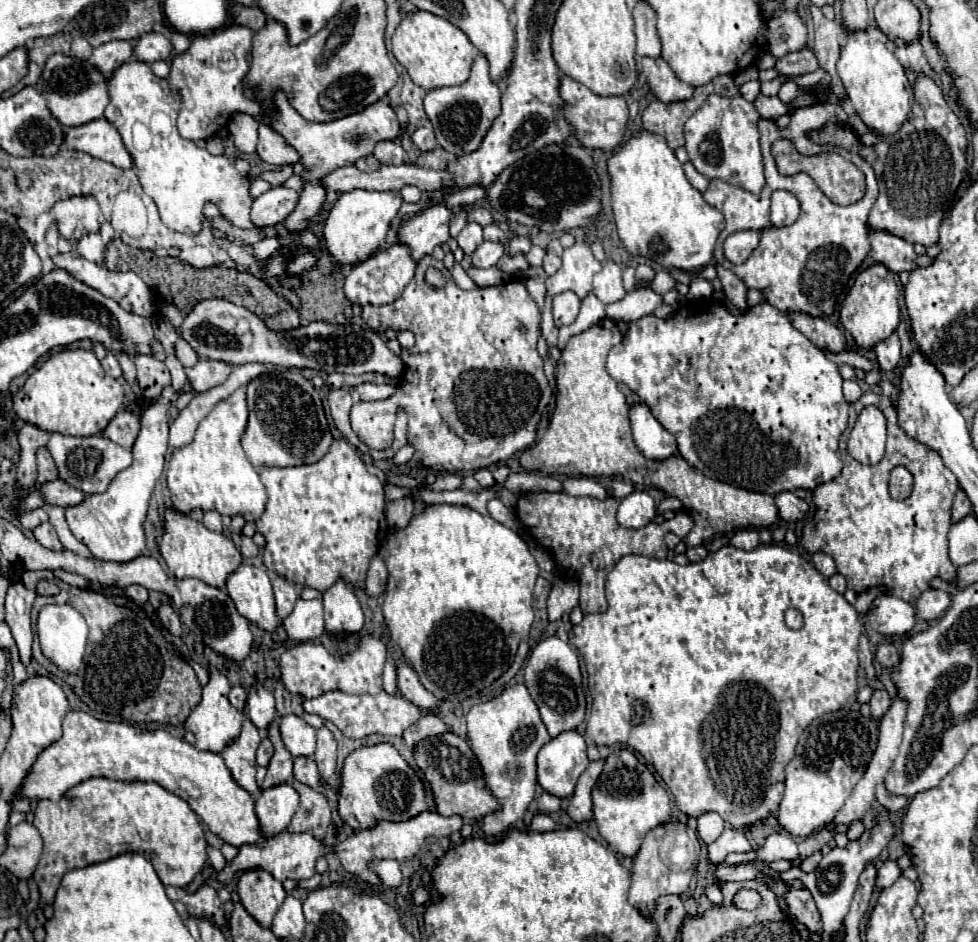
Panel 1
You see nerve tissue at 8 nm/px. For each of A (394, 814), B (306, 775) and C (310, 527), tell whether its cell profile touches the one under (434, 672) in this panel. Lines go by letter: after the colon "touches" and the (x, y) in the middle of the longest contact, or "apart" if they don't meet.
A: apart
B: apart
C: touches (382, 541)

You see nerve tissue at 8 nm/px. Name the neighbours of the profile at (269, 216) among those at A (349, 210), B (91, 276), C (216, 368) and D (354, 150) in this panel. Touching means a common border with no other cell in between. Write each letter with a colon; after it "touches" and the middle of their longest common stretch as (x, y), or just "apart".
A: apart
B: apart
C: apart
D: touches (293, 208)

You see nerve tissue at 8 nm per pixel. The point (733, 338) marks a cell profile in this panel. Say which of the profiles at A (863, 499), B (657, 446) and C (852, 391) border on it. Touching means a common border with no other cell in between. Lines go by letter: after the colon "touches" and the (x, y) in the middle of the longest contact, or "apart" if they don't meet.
A: touches (838, 452)
B: touches (662, 425)
C: touches (843, 393)

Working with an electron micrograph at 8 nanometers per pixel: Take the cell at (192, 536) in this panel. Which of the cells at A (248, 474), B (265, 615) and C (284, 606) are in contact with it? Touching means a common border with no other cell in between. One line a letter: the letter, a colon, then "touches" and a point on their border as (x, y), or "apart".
A: touches (178, 511)
B: touches (233, 573)
C: apart

